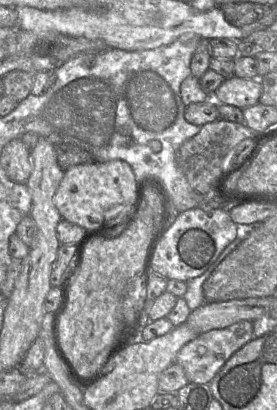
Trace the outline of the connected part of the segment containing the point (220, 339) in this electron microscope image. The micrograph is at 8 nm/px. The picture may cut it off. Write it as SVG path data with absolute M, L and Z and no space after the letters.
M242 320L228 327L199 334L178 352L175 362L182 366L189 383L209 384L226 361L254 338L252 321Z

